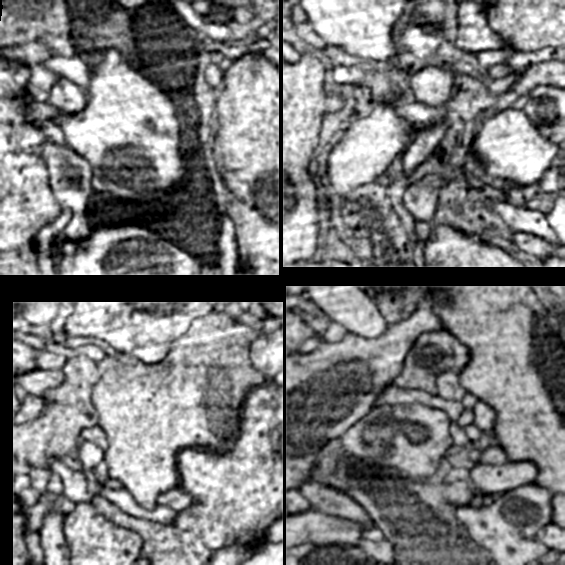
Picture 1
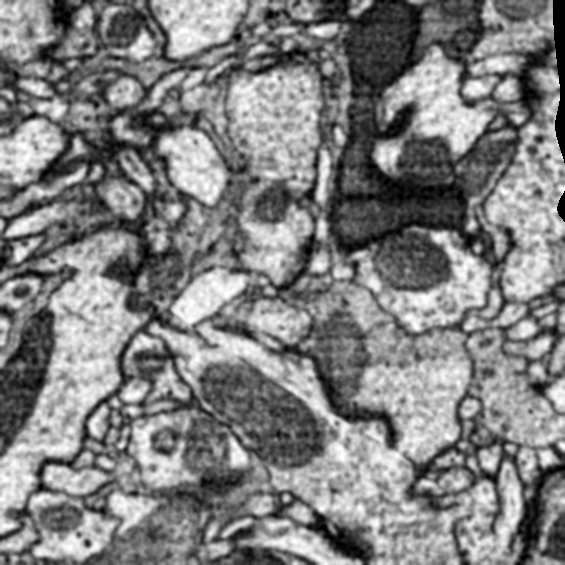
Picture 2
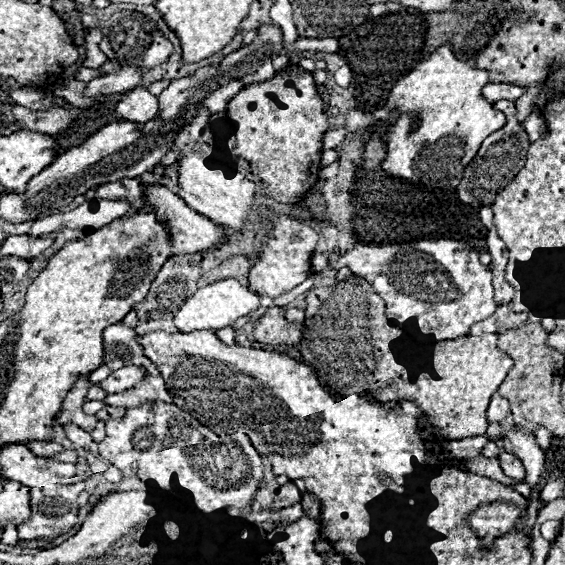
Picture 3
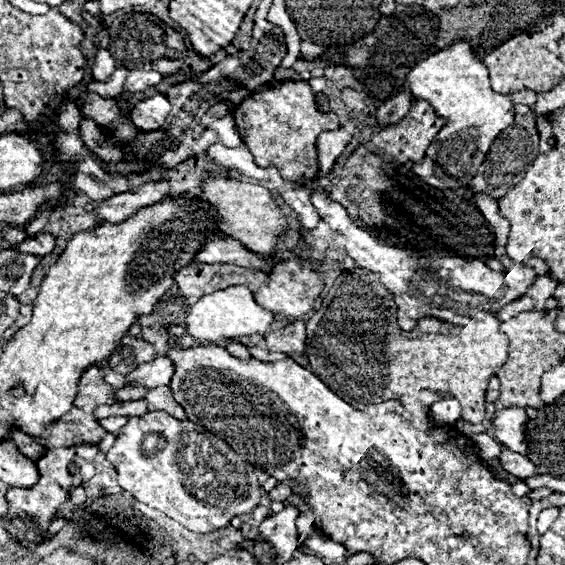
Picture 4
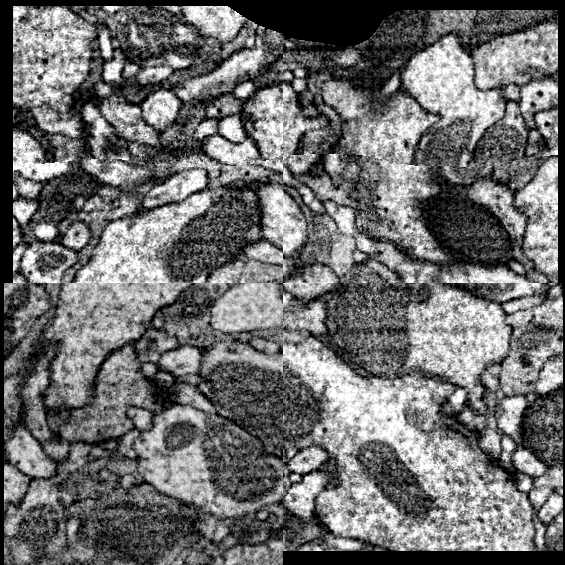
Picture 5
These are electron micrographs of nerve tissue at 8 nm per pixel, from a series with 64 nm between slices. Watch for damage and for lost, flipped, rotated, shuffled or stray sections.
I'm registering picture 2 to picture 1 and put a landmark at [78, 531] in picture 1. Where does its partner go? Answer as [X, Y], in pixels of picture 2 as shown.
[484, 504]

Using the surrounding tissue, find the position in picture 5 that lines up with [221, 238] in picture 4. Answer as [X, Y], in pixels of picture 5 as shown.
[254, 234]

